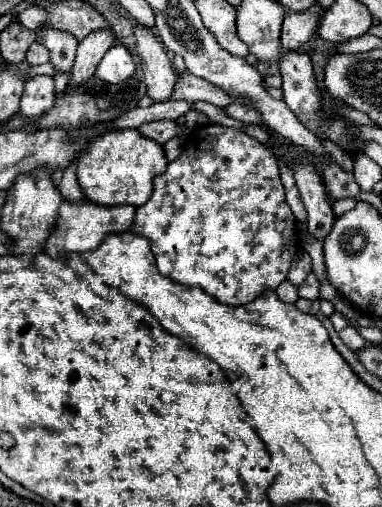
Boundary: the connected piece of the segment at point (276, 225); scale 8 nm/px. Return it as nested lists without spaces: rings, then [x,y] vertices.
[[[207,124],[187,140],[191,142],[185,144],[183,154],[169,162],[165,174],[155,178],[149,202],[135,210],[131,232],[149,238],[151,252],[163,276],[183,286],[199,286],[229,306],[241,306],[285,282],[295,258],[291,246],[295,244],[295,254],[299,252],[297,222],[285,202],[277,160],[267,146],[235,128]]]

